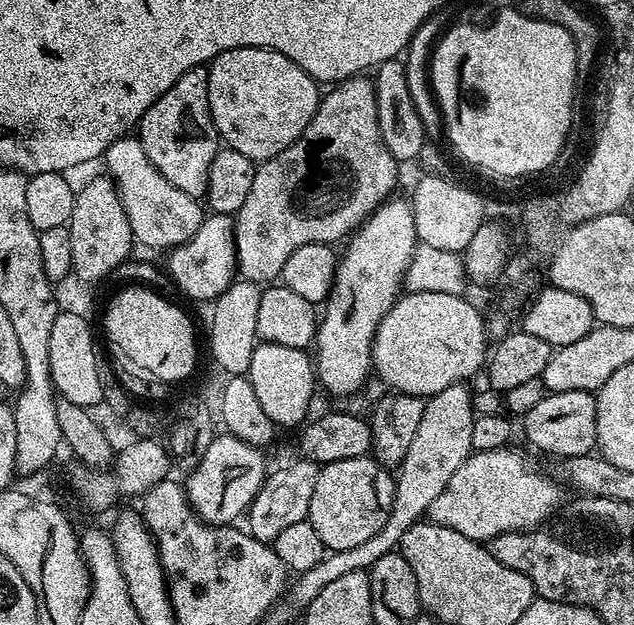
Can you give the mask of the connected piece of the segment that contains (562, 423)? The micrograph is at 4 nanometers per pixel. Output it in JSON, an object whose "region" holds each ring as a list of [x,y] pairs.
{"region":[[[590,390],[577,392],[544,393],[538,404],[526,407],[523,418],[523,434],[539,450],[556,454],[556,459],[572,458],[592,453],[597,443],[597,404]]]}

